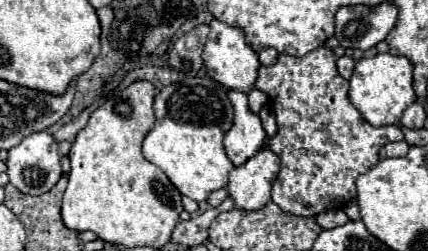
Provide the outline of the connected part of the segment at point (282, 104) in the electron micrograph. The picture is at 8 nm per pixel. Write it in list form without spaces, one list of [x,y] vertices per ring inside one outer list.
[[[325,45],[303,57],[281,55],[275,65],[261,67],[259,77],[255,81],[255,87],[269,95],[271,109],[279,125],[277,135],[269,139],[269,149],[273,149],[273,153],[279,155],[281,159],[281,171],[273,183],[271,199],[283,211],[301,217],[313,217],[321,211],[343,207],[347,201],[351,201],[357,195],[355,191],[357,177],[377,165],[379,149],[391,141],[405,139],[399,125],[373,127],[361,117],[361,113],[353,107],[353,103],[347,97],[349,81],[337,73],[337,65],[335,65],[337,55],[333,53],[333,49],[323,49],[323,47]]]

